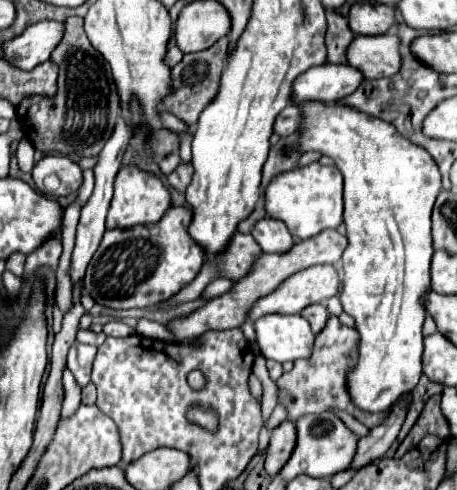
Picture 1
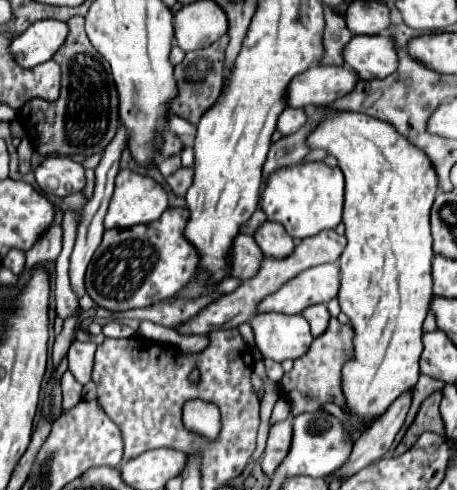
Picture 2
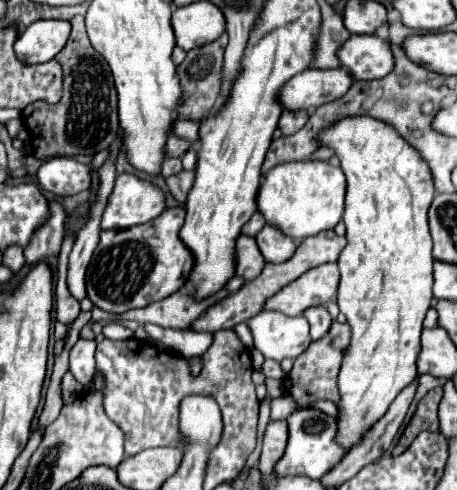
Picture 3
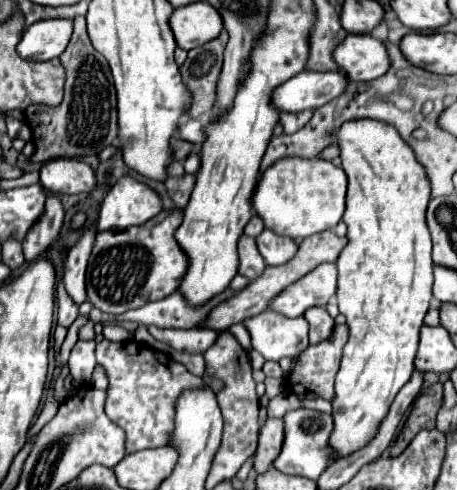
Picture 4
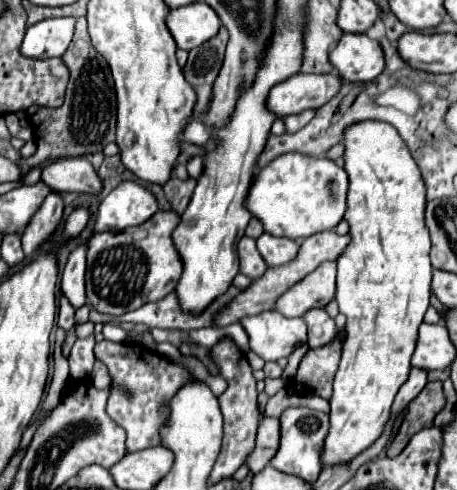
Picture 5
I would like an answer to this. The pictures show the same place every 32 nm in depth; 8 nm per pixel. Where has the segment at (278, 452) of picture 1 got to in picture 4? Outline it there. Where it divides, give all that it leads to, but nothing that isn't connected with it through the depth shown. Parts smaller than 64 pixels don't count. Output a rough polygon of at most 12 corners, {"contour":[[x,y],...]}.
{"contour":[[268,418],[258,434],[254,470],[266,472],[280,452],[284,426]]}

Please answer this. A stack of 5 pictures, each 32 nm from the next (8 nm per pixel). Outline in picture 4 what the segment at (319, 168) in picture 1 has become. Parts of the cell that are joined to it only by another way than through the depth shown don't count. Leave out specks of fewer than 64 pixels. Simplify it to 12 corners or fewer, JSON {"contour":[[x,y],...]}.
{"contour":[[288,156],[260,174],[250,204],[296,240],[334,228],[346,174]]}

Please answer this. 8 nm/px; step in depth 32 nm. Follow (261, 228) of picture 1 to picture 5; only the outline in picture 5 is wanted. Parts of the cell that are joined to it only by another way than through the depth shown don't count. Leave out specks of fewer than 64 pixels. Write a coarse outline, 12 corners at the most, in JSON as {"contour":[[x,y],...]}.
{"contour":[[262,234],[264,262],[284,266],[298,254],[298,242]]}

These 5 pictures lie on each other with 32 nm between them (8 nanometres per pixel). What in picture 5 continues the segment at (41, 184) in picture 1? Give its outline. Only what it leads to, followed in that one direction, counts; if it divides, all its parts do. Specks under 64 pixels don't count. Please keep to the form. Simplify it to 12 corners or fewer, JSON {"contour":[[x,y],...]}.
{"contour":[[60,158],[42,168],[54,192],[102,192],[84,158]]}

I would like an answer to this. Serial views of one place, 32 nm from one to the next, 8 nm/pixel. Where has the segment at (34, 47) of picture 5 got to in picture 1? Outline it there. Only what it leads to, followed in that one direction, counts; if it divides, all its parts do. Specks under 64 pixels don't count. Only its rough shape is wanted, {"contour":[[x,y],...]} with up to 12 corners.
{"contour":[[36,22],[4,42],[14,66],[32,70],[50,58],[66,28]]}

